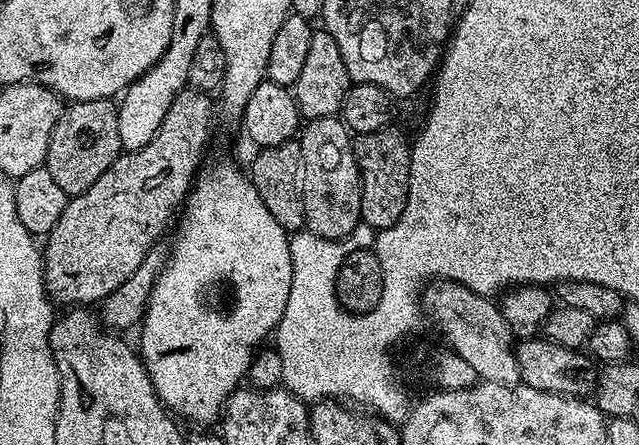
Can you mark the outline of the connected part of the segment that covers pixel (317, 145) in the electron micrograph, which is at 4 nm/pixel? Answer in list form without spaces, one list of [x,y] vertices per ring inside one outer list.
[[[338,116],[333,118],[311,118],[301,127],[300,137],[297,141],[300,144],[300,156],[302,157],[300,189],[302,191],[302,203],[304,204],[304,216],[306,217],[305,229],[309,231],[309,233],[315,234],[316,236],[324,236],[328,240],[341,240],[347,238],[352,232],[352,228],[356,228],[358,223],[362,221],[362,181],[360,180],[360,172],[358,171],[356,156],[354,155],[352,131],[346,127],[346,123]]]

